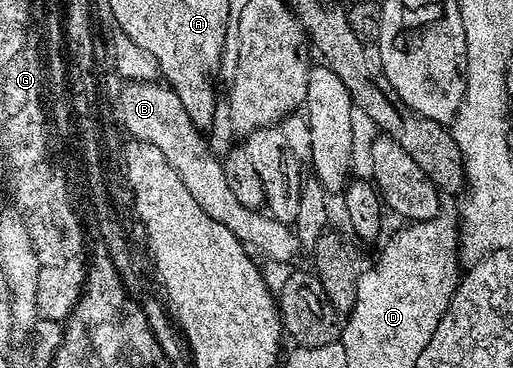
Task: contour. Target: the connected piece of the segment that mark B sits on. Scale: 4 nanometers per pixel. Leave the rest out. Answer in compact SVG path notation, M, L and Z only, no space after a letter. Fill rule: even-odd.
M128 81L127 86L119 94L119 122L128 130L130 137L137 142L153 144L159 149L165 160L177 172L181 184L189 188L189 196L213 216L229 232L239 237L239 241L252 251L260 250L267 258L275 262L287 262L295 253L300 253L299 241L295 239L295 231L288 223L279 222L266 212L241 204L237 196L233 196L233 188L229 188L229 180L225 180L223 163L213 151L207 147L198 127L185 112L185 106L177 96L177 92L166 84L153 82ZM255 249L255 250L254 250Z

